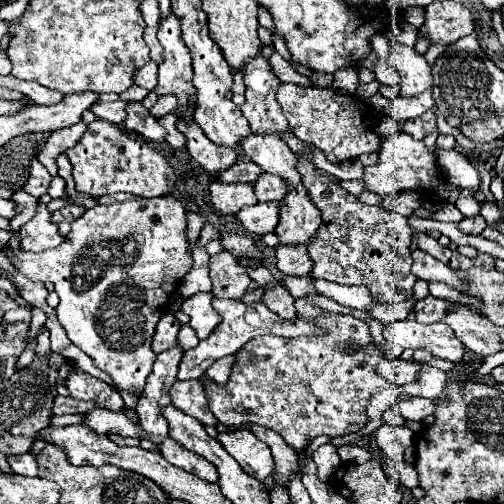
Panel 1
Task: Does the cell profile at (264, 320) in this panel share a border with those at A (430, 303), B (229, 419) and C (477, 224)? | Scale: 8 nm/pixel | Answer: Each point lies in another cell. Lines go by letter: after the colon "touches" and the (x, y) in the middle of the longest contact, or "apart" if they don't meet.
A: apart
B: touches (284, 336)
C: apart

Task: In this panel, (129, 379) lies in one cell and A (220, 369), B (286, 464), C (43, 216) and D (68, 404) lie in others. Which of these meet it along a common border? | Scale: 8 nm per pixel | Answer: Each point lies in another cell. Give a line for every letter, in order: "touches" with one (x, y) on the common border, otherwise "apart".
A: apart
B: apart
C: touches (43, 250)
D: apart

